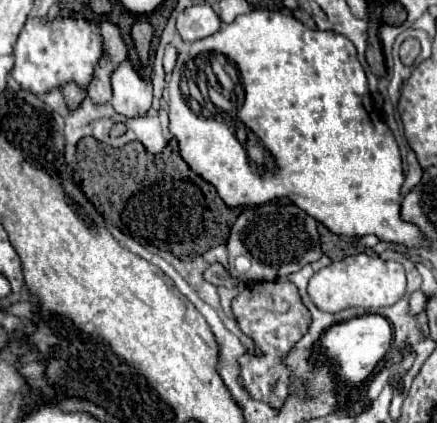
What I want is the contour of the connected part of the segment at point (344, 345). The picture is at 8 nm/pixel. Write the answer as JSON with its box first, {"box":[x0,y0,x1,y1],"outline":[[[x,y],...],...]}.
{"box":[321,314,393,386],"outline":[[[365,314],[365,316],[351,318],[347,322],[331,326],[323,334],[321,344],[325,348],[325,354],[337,366],[341,382],[349,384],[349,386],[359,386],[373,374],[377,364],[385,358],[391,338],[393,338],[393,328],[387,318],[383,318],[379,314]]]}

